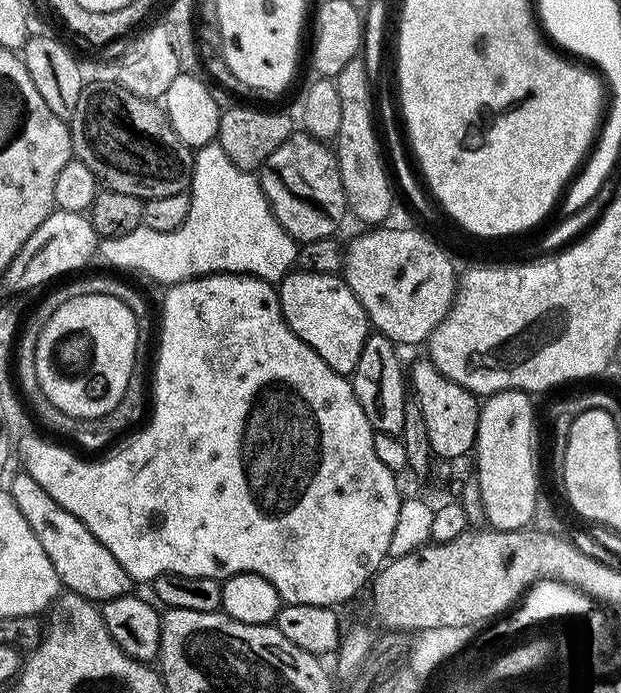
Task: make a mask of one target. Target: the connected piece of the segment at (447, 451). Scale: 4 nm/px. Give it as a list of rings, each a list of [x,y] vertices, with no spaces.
[[[421,358],[413,368],[410,368],[410,388],[414,393],[414,399],[421,407],[423,421],[426,424],[426,432],[429,434],[429,444],[432,447],[432,456],[455,462],[459,456],[464,456],[473,451],[476,447],[476,435],[478,434],[478,422],[480,421],[481,401],[476,393],[458,386],[458,382],[450,382],[446,374],[442,374],[436,369],[436,365],[427,358]]]

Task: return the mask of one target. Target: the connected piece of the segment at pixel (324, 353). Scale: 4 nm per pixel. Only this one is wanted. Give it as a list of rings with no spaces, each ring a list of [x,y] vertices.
[[[308,269],[288,273],[279,283],[278,294],[284,320],[300,340],[306,342],[331,369],[350,376],[370,334],[368,315],[349,284],[337,273],[318,274]]]

